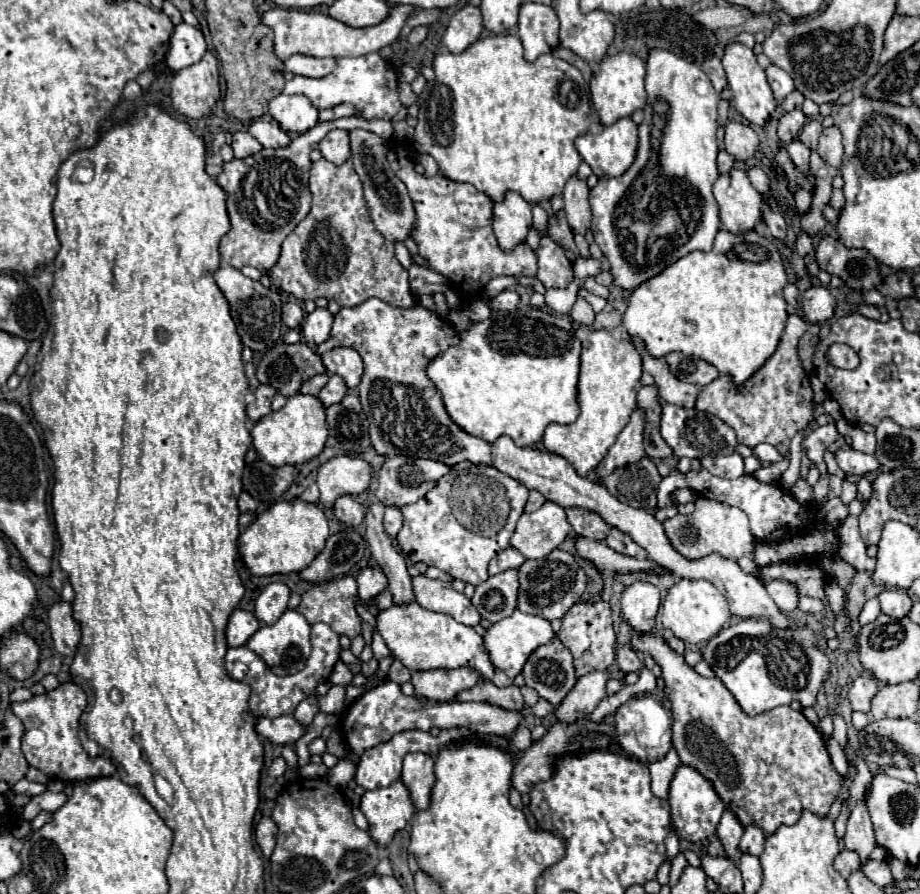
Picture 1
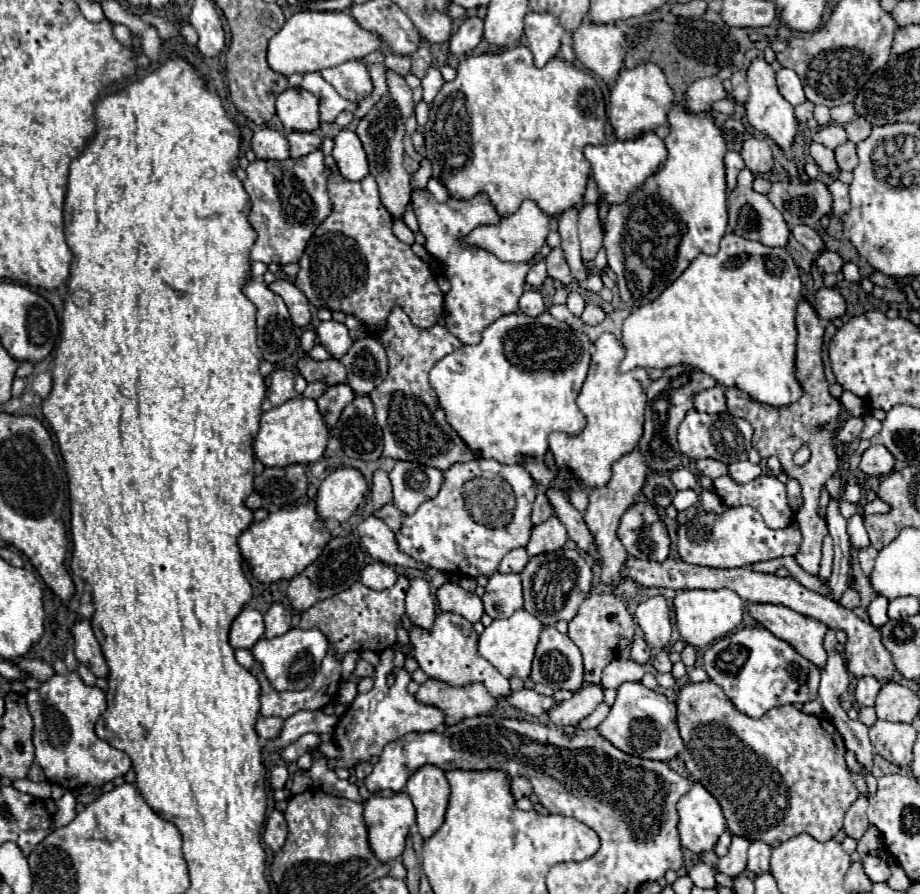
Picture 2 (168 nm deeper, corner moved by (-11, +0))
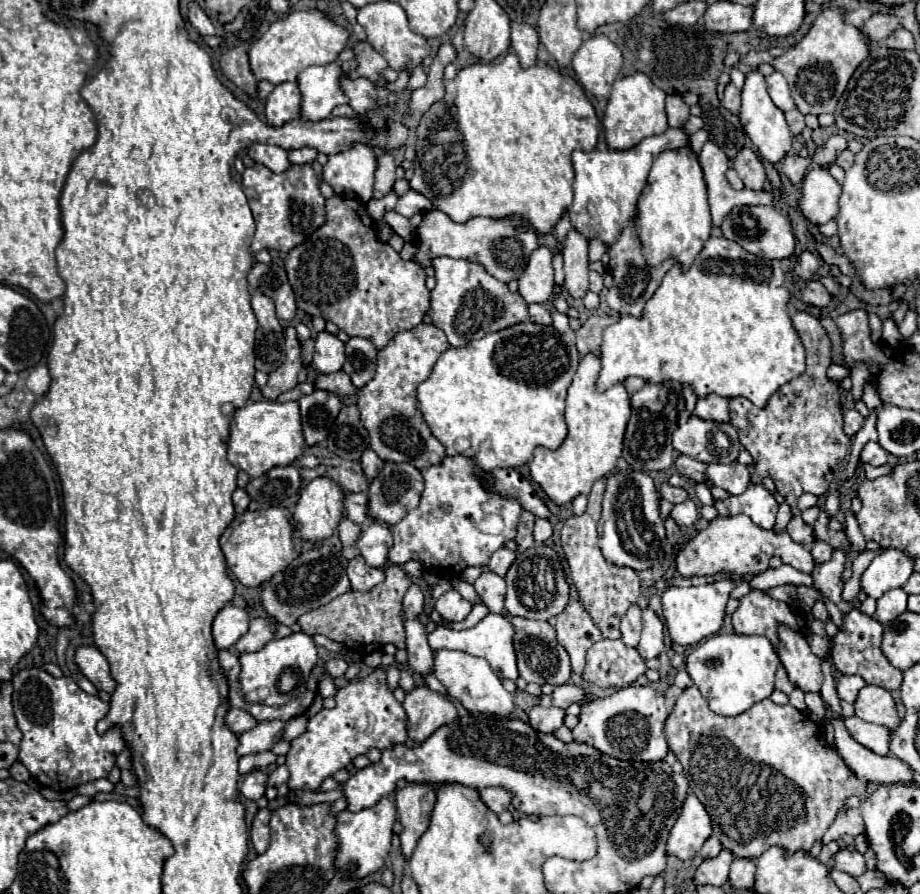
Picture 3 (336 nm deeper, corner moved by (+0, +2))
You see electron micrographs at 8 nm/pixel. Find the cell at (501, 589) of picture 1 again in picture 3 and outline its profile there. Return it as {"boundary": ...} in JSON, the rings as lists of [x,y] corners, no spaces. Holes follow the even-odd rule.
{"boundary":[[[484,571],[476,583],[476,593],[482,599],[482,603],[490,609],[490,613],[504,613],[504,597],[506,597],[506,579],[492,573]]]}

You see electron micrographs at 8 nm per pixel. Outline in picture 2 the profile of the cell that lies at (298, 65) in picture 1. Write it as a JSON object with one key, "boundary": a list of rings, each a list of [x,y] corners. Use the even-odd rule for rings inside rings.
{"boundary":[[[347,61],[343,65],[323,69],[323,79],[329,81],[337,93],[349,101],[363,101],[373,91],[373,81],[369,71],[359,61]]]}

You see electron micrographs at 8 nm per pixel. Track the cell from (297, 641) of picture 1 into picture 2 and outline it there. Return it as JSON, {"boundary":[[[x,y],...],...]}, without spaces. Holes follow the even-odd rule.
{"boundary":[[[291,629],[289,633],[275,637],[275,639],[261,639],[257,645],[251,649],[255,661],[261,663],[265,677],[273,685],[273,689],[281,691],[301,691],[307,689],[311,683],[311,677],[319,671],[321,661],[329,649],[327,637],[317,631],[303,631],[303,629]]]}

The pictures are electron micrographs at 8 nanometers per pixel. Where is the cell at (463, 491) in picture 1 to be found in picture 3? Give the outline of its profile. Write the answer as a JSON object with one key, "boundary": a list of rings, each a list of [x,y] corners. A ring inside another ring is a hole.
{"boundary":[[[446,457],[440,465],[424,471],[424,493],[420,505],[406,513],[402,521],[390,525],[394,543],[388,561],[404,565],[406,561],[420,561],[426,573],[436,577],[458,577],[466,567],[488,565],[490,555],[516,537],[522,507],[486,487],[492,483],[490,473],[476,467],[468,457]]]}

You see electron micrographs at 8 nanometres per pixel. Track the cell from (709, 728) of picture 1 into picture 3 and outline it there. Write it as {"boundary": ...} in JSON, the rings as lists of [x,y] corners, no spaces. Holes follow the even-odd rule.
{"boundary":[[[692,685],[676,699],[666,719],[664,735],[684,767],[690,791],[704,803],[708,815],[712,815],[714,835],[718,835],[722,847],[730,849],[736,857],[756,859],[772,845],[784,847],[786,853],[794,853],[796,849],[808,851],[814,841],[822,839],[844,801],[852,795],[864,797],[866,793],[866,783],[862,783],[826,743],[822,727],[792,705],[776,705],[764,699],[736,717],[724,717],[712,713],[698,687]]]}

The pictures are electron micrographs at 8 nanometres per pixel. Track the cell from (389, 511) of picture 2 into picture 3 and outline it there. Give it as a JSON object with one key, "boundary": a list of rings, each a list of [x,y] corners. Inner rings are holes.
{"boundary":[[[350,493],[344,497],[344,509],[346,517],[352,519],[358,525],[372,523],[368,515],[368,493]]]}

